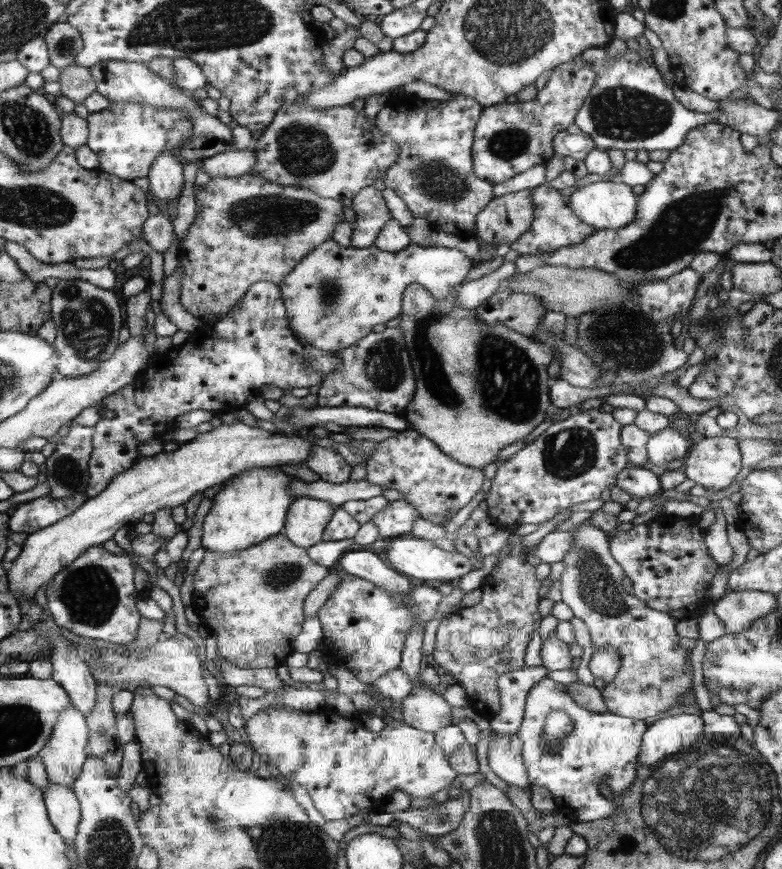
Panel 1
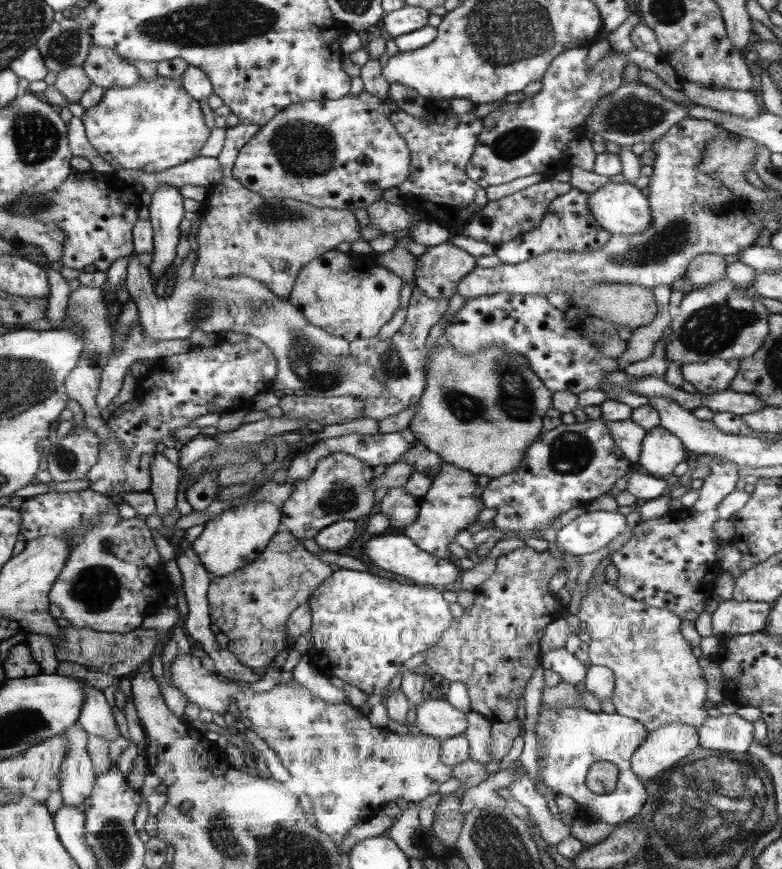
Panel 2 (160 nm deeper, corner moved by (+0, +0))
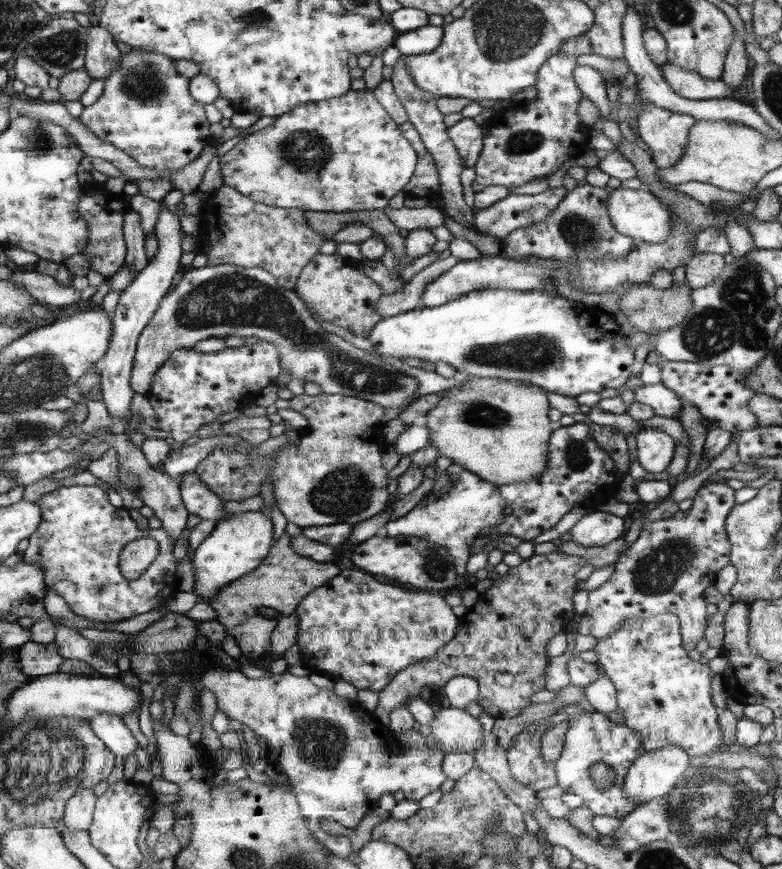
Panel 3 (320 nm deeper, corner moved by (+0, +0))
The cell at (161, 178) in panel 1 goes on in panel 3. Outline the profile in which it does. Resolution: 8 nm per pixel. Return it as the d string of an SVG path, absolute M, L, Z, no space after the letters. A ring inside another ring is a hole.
M161 202L161 212L154 231L157 234L160 249L152 260L147 260L147 267L136 274L132 284L121 291L116 310L111 313L113 326L111 346L100 363L100 402L105 404L107 413L114 418L114 421L131 416L130 404L135 393L131 387L131 372L134 369L135 350L138 348L139 337L153 320L155 312L159 309L160 300L172 288L172 280L176 272L182 272L178 270L180 254L182 254L180 244L183 244L180 240L182 230L180 230L179 218L175 212L170 212L163 202Z

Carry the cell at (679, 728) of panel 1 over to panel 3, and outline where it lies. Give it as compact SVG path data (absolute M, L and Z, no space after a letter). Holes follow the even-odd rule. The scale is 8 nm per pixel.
M670 745L641 754L636 762L628 769L623 780L622 790L633 804L643 805L656 797L666 797L678 784L691 786L691 781L686 781L684 776L691 767L690 756L676 745Z

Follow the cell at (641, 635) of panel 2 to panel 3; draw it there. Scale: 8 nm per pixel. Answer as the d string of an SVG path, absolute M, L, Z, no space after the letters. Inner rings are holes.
M664 613L652 617L627 618L606 638L598 638L593 649L598 654L596 664L600 671L614 684L617 692L617 707L624 716L624 724L637 730L642 737L646 752L670 745L686 751L690 757L714 754L722 745L723 734L718 724L721 712L712 702L711 671L708 664L701 664L691 657L682 646L681 628L678 617Z

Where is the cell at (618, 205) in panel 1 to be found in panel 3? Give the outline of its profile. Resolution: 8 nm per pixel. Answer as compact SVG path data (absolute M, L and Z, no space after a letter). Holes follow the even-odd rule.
M612 189L608 199L608 214L620 234L638 242L662 244L671 235L673 218L671 210L656 195L644 189Z

